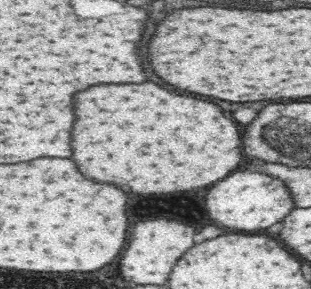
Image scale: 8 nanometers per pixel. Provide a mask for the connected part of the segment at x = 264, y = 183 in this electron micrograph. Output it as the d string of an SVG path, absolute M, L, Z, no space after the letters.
M238 170L208 190L206 206L208 206L210 218L218 226L254 232L254 230L274 226L276 222L286 218L292 212L294 202L290 198L286 186L280 180L260 174L260 172L248 172L248 170L240 172Z

